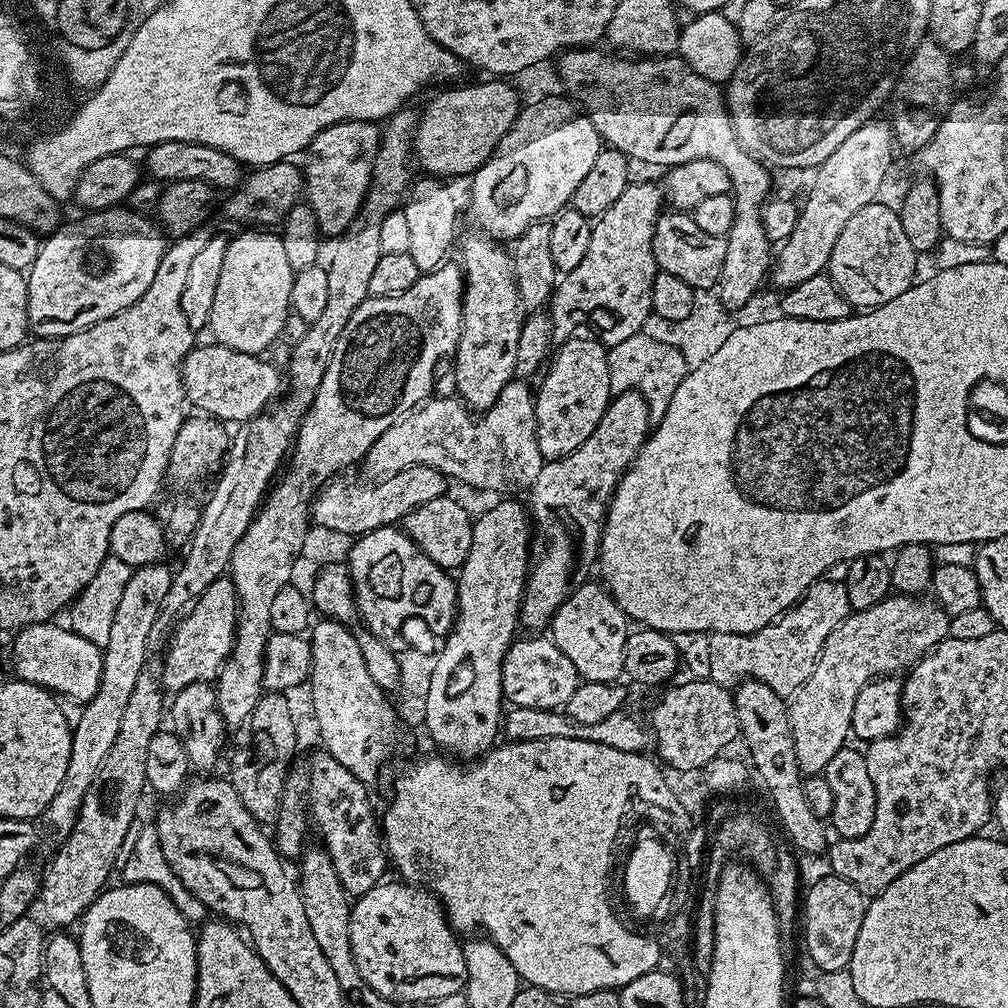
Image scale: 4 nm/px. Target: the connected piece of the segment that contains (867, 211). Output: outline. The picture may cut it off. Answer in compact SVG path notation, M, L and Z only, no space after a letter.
M873 202L862 206L862 210L858 210L858 214L850 218L850 222L846 222L842 234L838 234L838 242L834 242L834 250L830 254L830 262L826 269L834 286L838 286L846 302L850 302L856 310L871 310L886 302L894 302L894 298L898 298L898 294L906 294L906 290L912 287L917 279L918 253L914 250L914 246L910 246L910 241L902 231L900 213L895 207L887 208L886 205L880 203Z

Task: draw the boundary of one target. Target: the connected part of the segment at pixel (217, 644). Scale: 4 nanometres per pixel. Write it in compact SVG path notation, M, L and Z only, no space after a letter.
M231 579L216 580L204 593L197 595L194 602L196 605L171 629L166 640L168 653L164 656L164 669L161 667L158 672L163 687L172 694L191 684L215 681L236 641L238 601Z

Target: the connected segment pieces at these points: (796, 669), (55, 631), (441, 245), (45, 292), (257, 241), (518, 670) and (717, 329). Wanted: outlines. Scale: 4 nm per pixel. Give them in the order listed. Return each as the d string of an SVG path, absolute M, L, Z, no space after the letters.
M817 580L779 620L749 635L713 632L708 637L707 677L715 684L734 688L742 680L765 682L785 700L795 696L813 673L826 638L852 611L846 586L840 581Z
M56 622L42 624L29 624L15 633L16 641L12 644L12 672L17 680L25 680L31 684L37 684L39 688L46 688L57 697L69 696L77 700L77 705L83 706L98 694L98 688L102 682L102 666L104 665L104 653L94 642L87 641L73 632L70 627L59 628Z
M440 178L417 179L409 187L406 199L402 204L402 211L406 214L406 222L410 233L410 258L414 258L414 266L418 266L420 273L433 272L453 255L454 245L457 243L456 223L462 216L462 208L456 205L456 196L447 188L445 181Z
M117 206L115 208L103 208L100 212L90 212L81 215L81 217L81 220L78 221L77 224L72 224L69 228L65 228L65 226L56 228L56 230L39 245L37 256L32 262L32 267L27 269L28 326L33 337L59 338L69 336L75 332L86 330L106 318L114 318L114 314L126 310L126 306L134 306L134 302L138 302L138 298L142 298L142 294L146 294L150 282L154 282L154 274L158 271L158 262L162 262L162 254L166 247L166 236L153 221L153 225L148 221L149 217L145 215L145 213L133 212L132 209L127 206Z
M272 230L244 231L248 232L229 242L220 260L206 326L214 332L216 343L254 356L267 353L281 339L283 324L292 307L290 290L294 273L279 234Z
M528 634L525 637L525 640L513 639L504 656L502 690L505 701L515 707L563 709L564 704L570 702L570 694L582 683L578 670L574 670L574 662L570 662L547 635Z
M719 287L695 288L694 309L690 312L689 317L671 323L668 318L662 318L661 315L652 313L643 323L642 333L652 340L674 346L686 358L691 367L696 367L715 354L719 347L730 338L730 334L736 327L760 326L763 323L780 321L784 317L781 293L776 290L766 288L757 292L750 298L746 306L740 307L732 315L721 304Z

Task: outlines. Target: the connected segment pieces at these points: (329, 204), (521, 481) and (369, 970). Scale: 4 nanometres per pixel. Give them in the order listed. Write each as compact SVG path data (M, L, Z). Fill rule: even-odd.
M353 118L322 130L322 134L309 142L306 149L308 161L302 164L302 188L325 237L340 236L350 222L354 222L370 186L372 160L380 146L381 135L379 123L368 118Z
M513 379L506 385L502 394L485 412L473 414L459 399L451 396L429 398L420 407L408 412L386 434L382 434L370 446L368 455L362 461L362 468L372 478L383 478L398 474L398 470L406 470L410 466L430 466L443 476L453 481L461 480L480 492L500 492L496 494L524 494L531 488L534 478L538 478L538 470L544 465L542 450L538 450L538 434L536 433L536 401L533 389L523 380Z
M407 882L388 883L375 884L366 890L366 894L355 897L352 904L350 946L354 950L354 962L358 962L358 974L362 974L364 981L377 992L381 1000L391 1000L397 1005L416 1006L434 998L446 998L446 994L463 992L468 979L468 967L461 941L444 914L444 905L431 891L419 886Z

